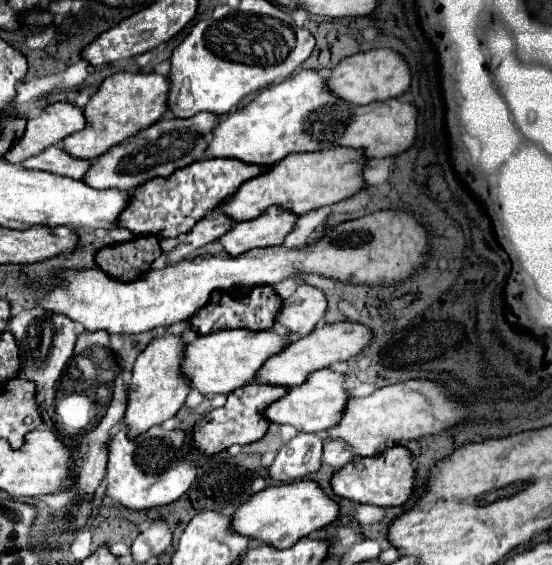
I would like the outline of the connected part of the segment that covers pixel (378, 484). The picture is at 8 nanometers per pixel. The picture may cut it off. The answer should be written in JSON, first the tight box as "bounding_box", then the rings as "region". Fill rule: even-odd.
{"bounding_box":[331,446,417,506],"region":[[[393,446],[377,456],[351,460],[347,466],[343,466],[333,474],[331,484],[337,496],[355,500],[359,504],[403,506],[415,490],[415,480],[417,480],[417,468],[413,464],[413,454],[403,446]]]}

